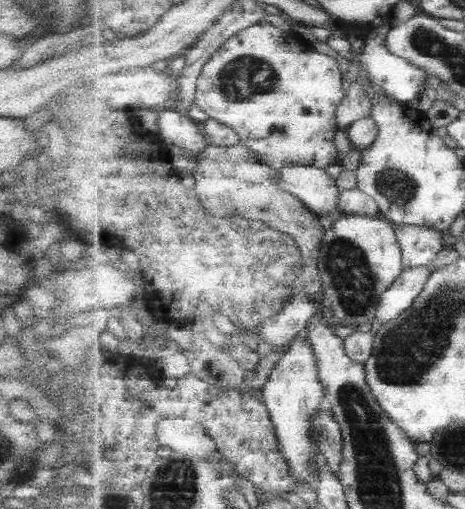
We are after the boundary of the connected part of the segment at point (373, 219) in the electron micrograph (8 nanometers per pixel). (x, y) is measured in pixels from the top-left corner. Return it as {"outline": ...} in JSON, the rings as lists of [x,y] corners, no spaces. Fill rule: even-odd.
{"outline":[[[343,215],[331,222],[326,229],[318,256],[319,271],[322,279],[322,293],[331,323],[337,326],[348,326],[357,331],[359,324],[372,322],[376,318],[381,295],[389,290],[393,282],[404,273],[402,248],[397,240],[395,224],[382,216]]]}

